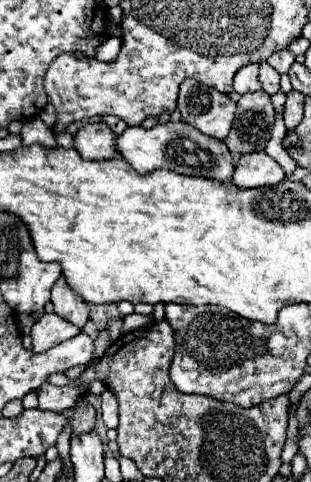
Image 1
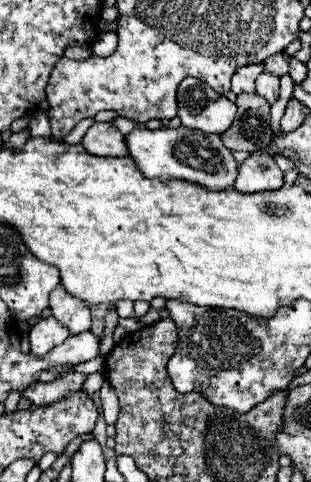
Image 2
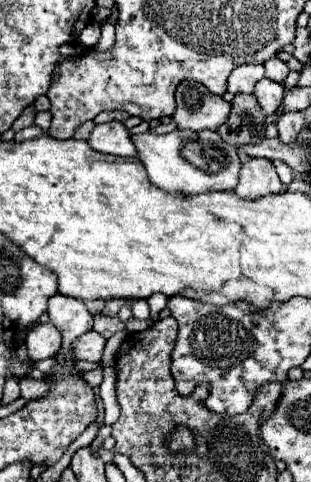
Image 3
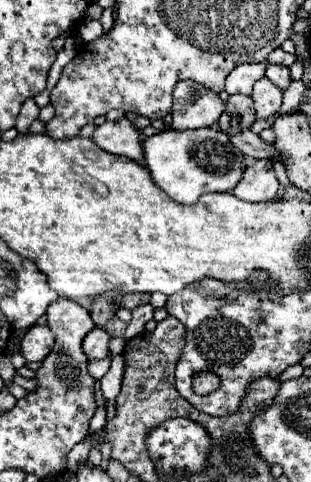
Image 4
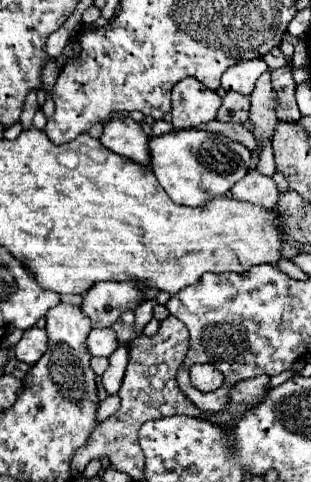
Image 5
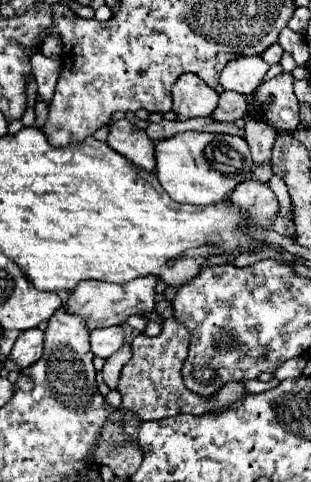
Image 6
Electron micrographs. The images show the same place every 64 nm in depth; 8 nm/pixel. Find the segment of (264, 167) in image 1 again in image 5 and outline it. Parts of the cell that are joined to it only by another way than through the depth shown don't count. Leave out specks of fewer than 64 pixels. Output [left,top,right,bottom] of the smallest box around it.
[230,170,278,212]

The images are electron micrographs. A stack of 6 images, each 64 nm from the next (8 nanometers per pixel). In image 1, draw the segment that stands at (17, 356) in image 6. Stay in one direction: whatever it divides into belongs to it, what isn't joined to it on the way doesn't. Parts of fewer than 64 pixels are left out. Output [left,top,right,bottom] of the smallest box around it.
[32,314,80,352]

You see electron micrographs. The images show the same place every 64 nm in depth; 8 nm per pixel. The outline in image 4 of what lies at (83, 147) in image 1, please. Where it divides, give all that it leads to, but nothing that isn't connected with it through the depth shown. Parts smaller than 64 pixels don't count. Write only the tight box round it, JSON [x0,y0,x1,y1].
[92,118,144,162]

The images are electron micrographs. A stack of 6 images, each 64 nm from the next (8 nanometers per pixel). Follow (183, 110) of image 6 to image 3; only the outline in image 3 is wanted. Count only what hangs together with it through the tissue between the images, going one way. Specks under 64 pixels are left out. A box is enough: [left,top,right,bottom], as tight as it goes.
[172,80,230,130]

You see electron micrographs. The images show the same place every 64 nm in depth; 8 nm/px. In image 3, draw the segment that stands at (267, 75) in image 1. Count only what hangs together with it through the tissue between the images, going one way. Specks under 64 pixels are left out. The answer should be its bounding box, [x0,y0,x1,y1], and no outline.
[252,78,284,114]

